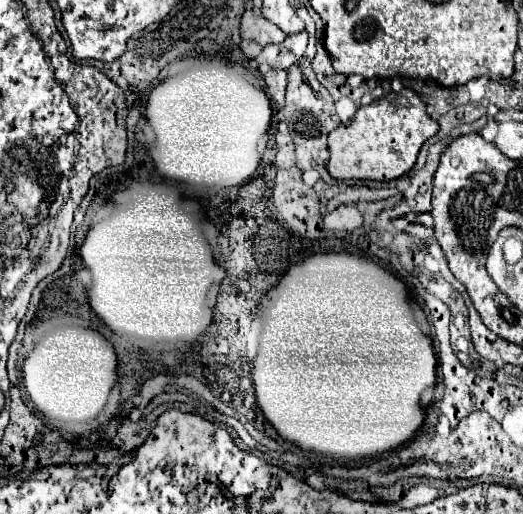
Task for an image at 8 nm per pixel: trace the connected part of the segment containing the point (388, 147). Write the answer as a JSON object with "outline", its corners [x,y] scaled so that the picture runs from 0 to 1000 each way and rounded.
{"outline":[[[774,169],[763,181],[744,181],[709,204],[686,208],[667,239],[652,239],[629,259],[633,305],[625,313],[625,333],[641,348],[759,348],[793,321],[805,282],[836,263],[836,255],[839,243],[816,224],[805,189]]]}

